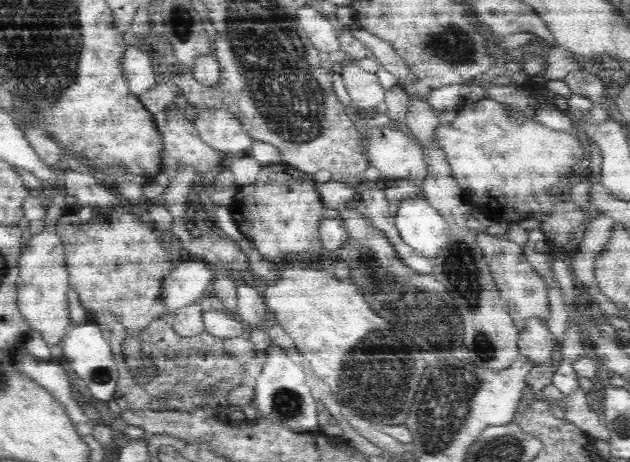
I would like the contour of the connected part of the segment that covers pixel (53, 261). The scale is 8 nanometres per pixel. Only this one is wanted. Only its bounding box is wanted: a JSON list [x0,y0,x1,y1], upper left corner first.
[16,189,70,347]

